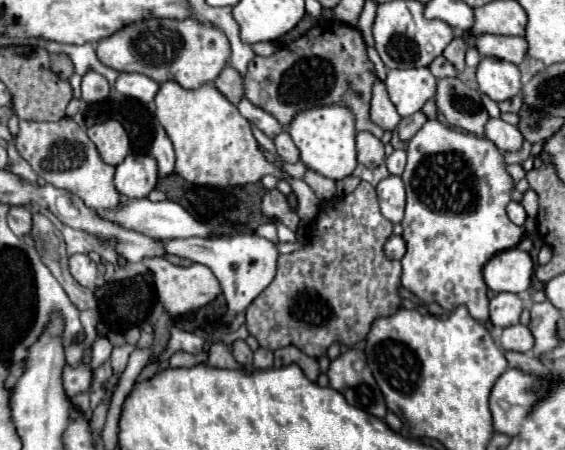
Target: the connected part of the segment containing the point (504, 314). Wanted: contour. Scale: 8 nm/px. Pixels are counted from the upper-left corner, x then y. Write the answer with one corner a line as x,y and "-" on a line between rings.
496,294
490,300
490,320
498,328
518,324
522,312
522,300
518,294

